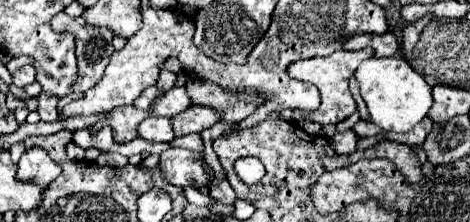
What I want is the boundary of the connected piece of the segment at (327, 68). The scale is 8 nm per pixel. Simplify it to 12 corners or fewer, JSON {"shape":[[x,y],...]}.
{"shape":[[372,48],[298,60],[288,74],[322,94],[298,120],[338,124],[356,112],[348,80]]}

